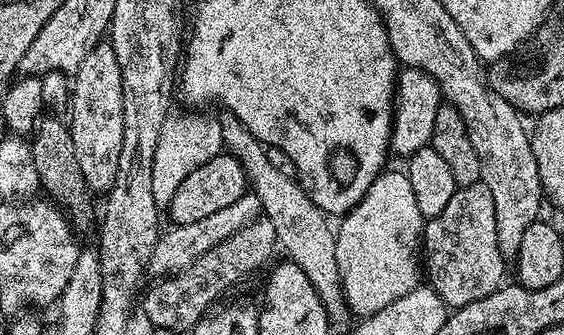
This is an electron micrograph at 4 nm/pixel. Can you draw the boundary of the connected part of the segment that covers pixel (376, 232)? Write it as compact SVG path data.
M385 170L368 193L341 220L335 239L347 306L359 315L374 314L419 284L423 229L426 220L417 208L412 183L403 170Z

